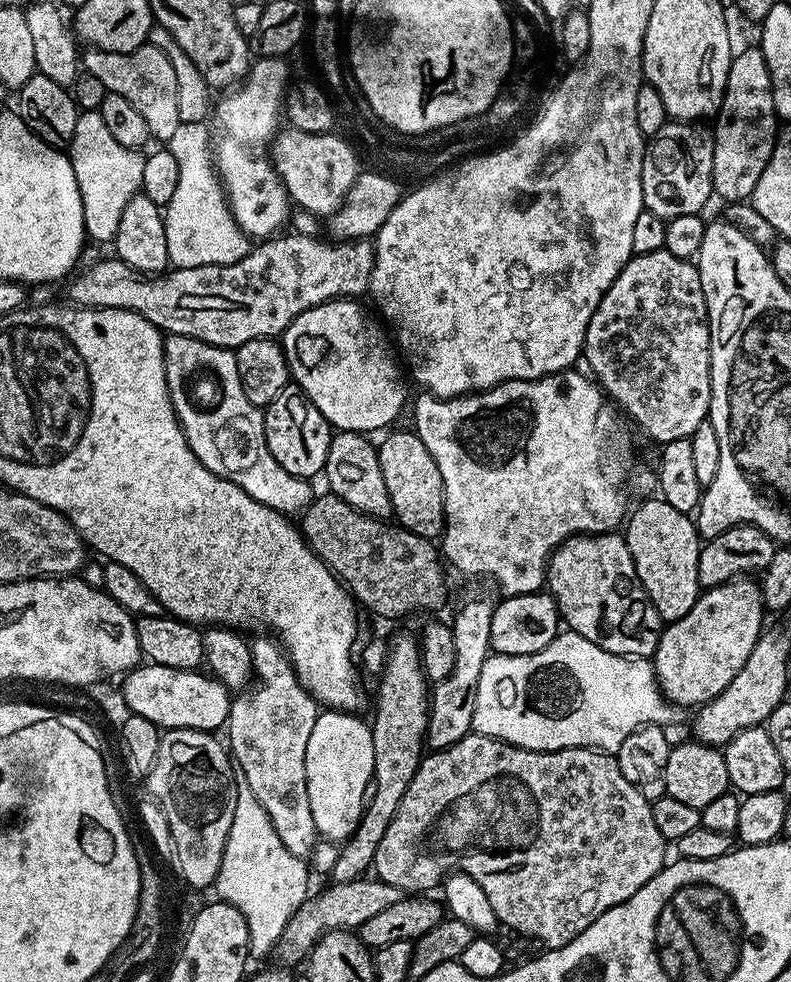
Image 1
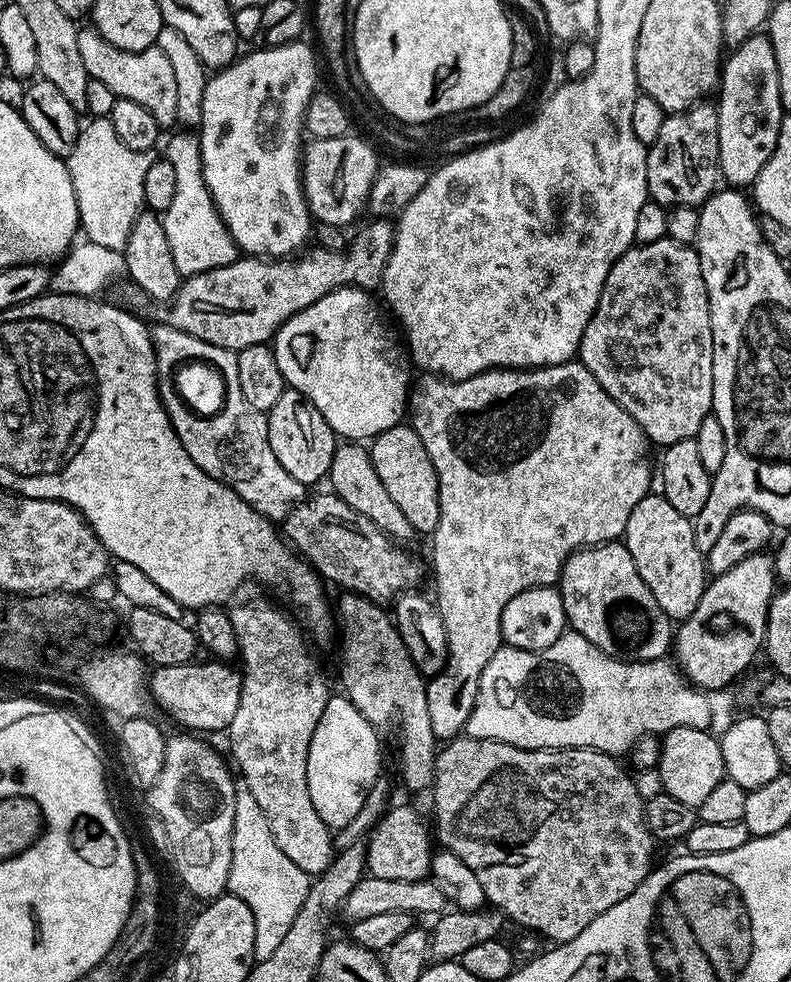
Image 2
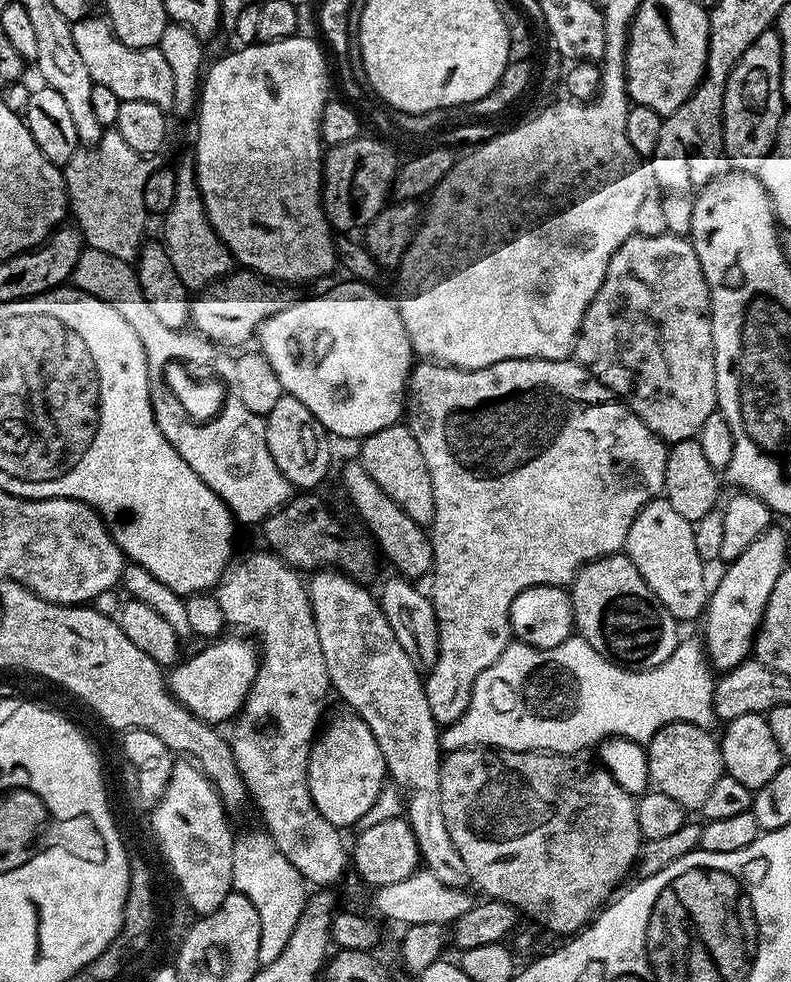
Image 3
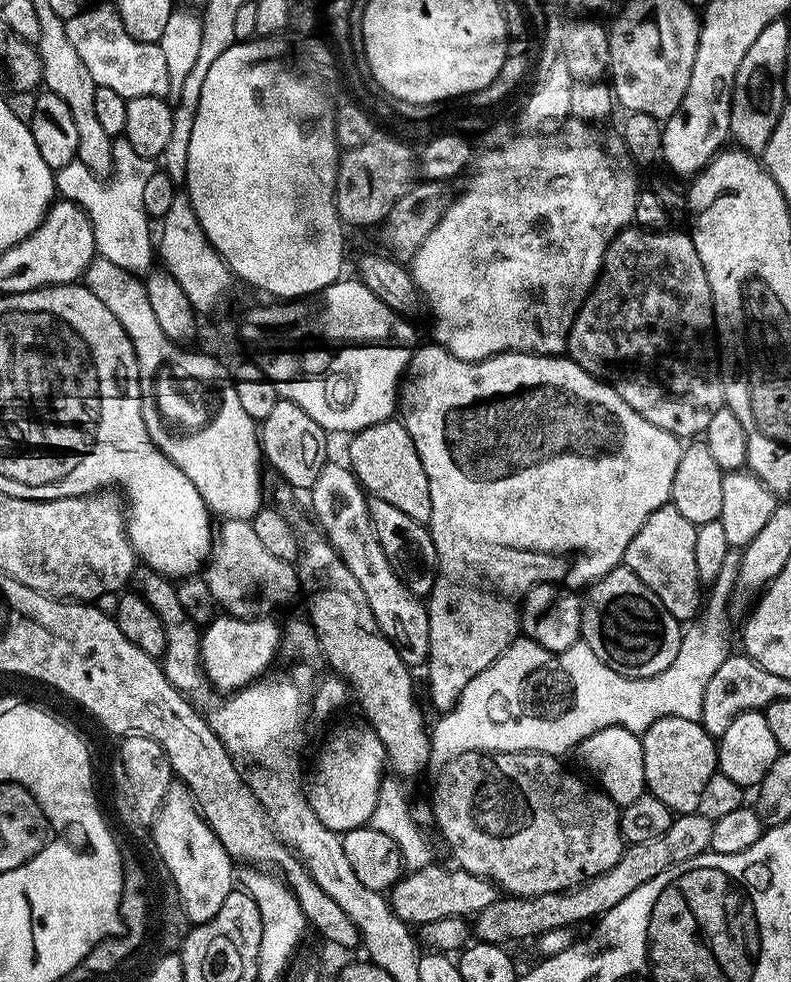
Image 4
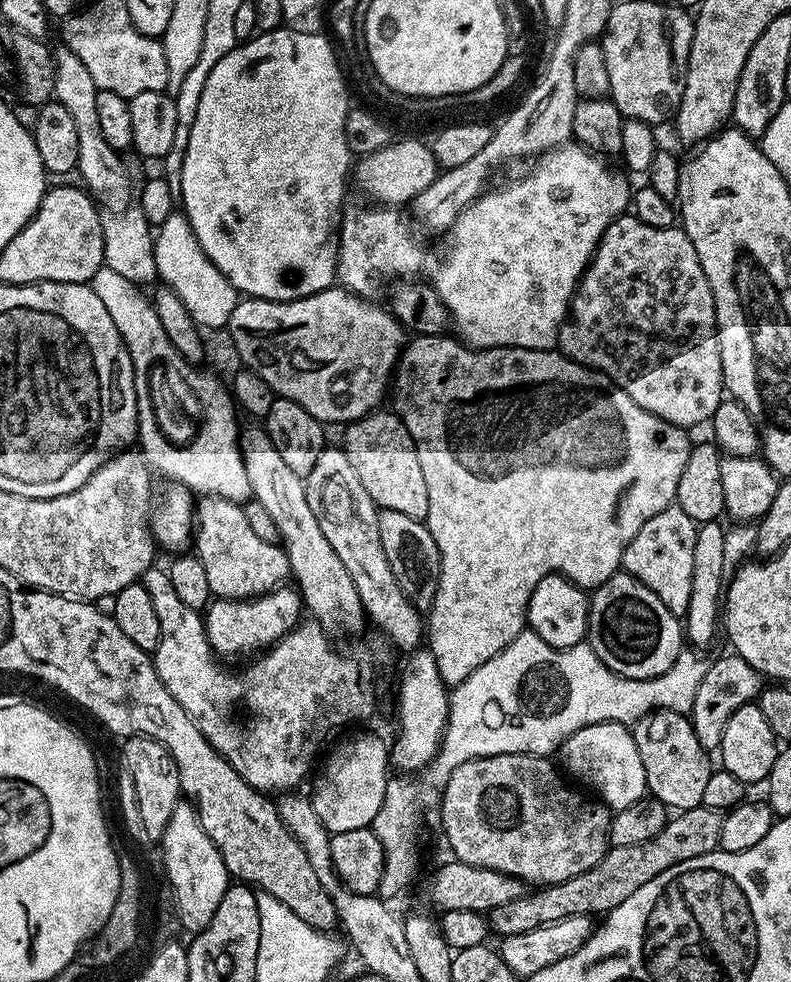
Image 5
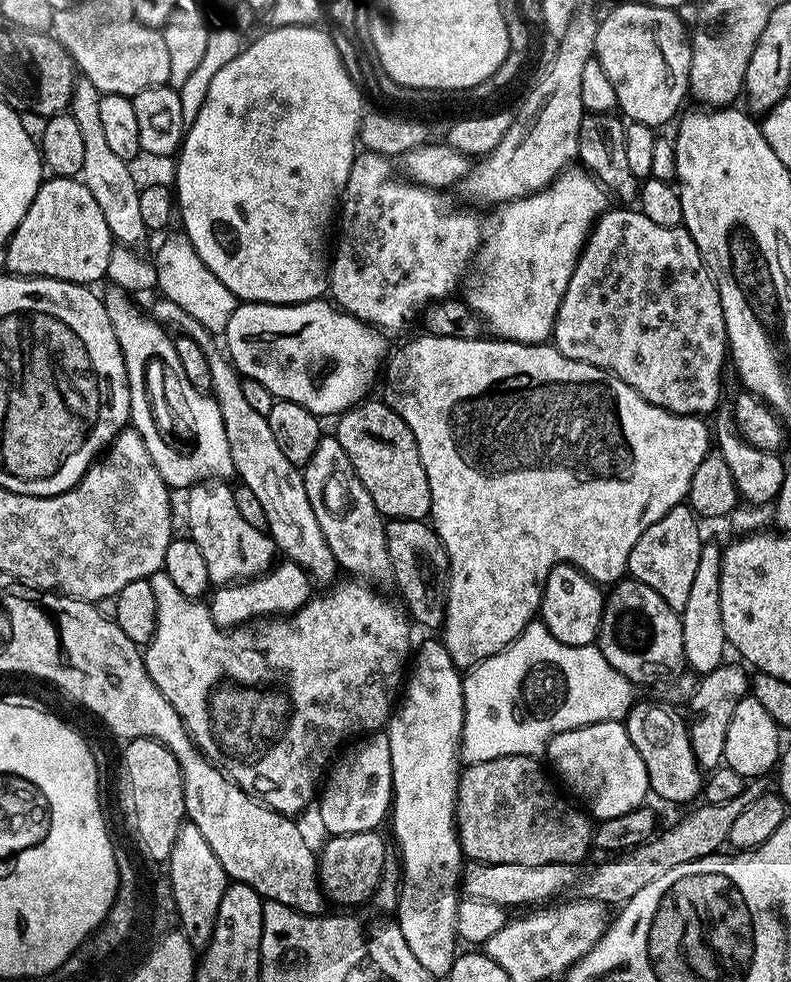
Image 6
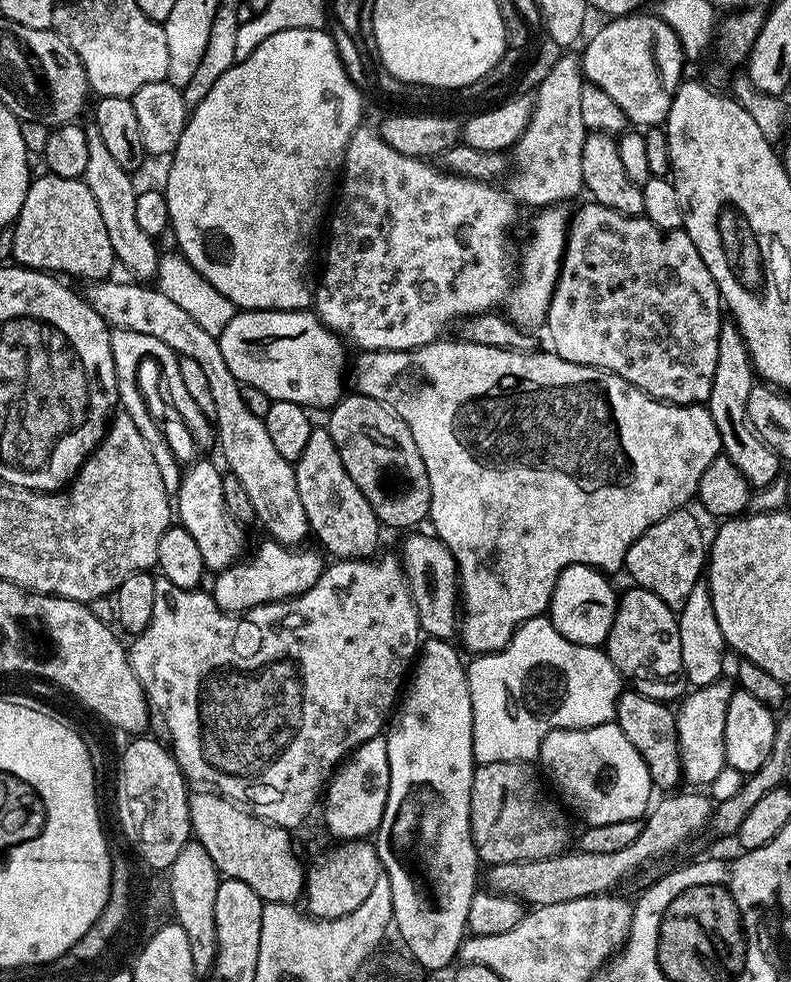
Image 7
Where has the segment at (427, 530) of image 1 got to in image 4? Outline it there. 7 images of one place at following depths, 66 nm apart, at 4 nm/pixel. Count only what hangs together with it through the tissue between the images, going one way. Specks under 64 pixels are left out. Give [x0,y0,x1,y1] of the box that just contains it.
[346,418,430,524]

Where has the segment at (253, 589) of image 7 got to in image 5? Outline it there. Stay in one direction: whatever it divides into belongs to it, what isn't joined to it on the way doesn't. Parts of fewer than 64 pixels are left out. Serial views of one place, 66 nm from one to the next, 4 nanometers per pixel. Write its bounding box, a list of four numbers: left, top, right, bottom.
[204,586,302,657]

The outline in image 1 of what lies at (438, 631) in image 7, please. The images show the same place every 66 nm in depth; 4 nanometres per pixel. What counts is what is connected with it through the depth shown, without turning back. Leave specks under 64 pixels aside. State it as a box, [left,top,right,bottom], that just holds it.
[322,431,392,521]

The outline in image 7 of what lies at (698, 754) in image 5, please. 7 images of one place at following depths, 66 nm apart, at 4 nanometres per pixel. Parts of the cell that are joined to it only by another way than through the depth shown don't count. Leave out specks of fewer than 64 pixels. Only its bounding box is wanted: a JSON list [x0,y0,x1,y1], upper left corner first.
[615,690,682,789]

